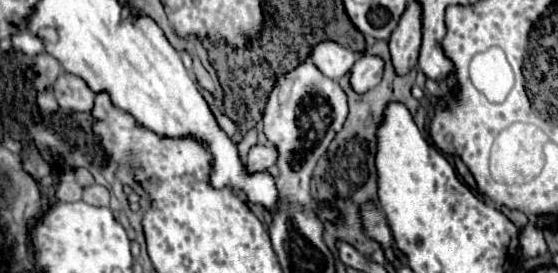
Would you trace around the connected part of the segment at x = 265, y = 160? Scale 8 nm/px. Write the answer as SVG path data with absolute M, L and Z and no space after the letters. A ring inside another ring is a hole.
M255 145L247 155L247 171L265 171L277 163L277 149L273 145Z

